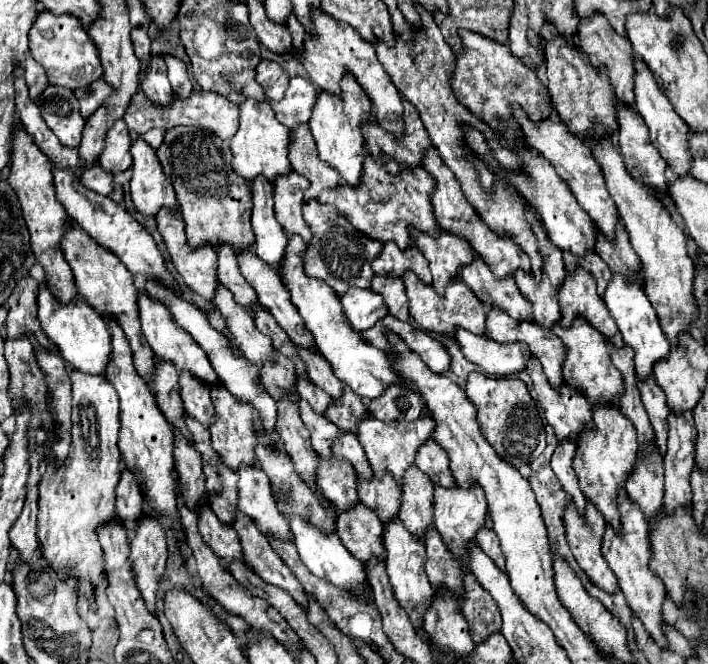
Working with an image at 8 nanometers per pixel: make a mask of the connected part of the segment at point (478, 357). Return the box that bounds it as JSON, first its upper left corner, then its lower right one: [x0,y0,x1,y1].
[457,328,531,378]

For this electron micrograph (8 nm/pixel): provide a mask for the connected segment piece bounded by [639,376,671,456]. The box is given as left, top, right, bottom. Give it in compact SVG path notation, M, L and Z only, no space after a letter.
M651 376L651 380L639 382L639 390L641 390L641 400L643 400L643 406L647 410L647 416L649 416L651 424L653 424L653 428L655 428L659 454L665 456L665 452L667 452L667 432L669 432L667 416L671 412L669 406L667 406L667 400L665 400L665 394L657 386L653 376Z

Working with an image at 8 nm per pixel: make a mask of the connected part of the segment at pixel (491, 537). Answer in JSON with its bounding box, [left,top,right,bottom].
[477,528,505,572]

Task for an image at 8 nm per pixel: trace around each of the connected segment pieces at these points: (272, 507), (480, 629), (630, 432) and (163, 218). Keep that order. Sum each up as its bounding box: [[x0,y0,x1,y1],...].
[[239,468,293,540],[465,574,501,644],[573,406,637,534],[157,212,219,302]]

